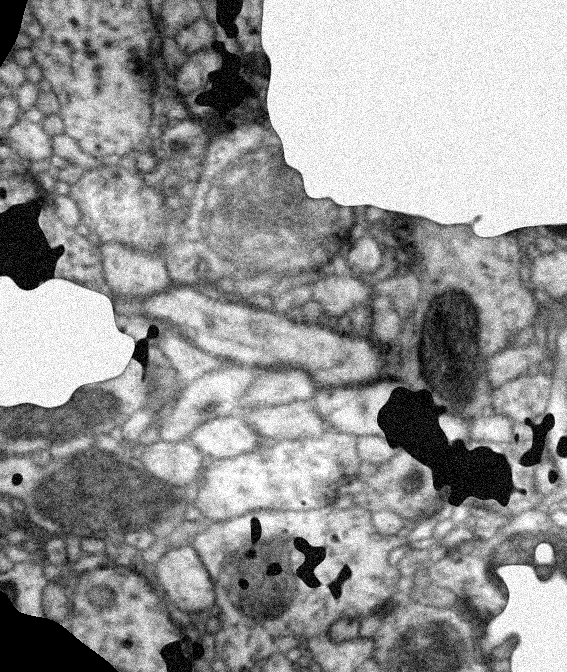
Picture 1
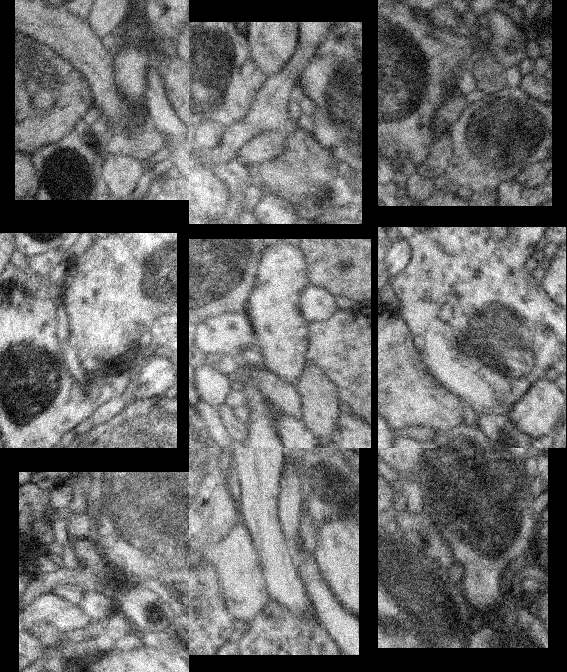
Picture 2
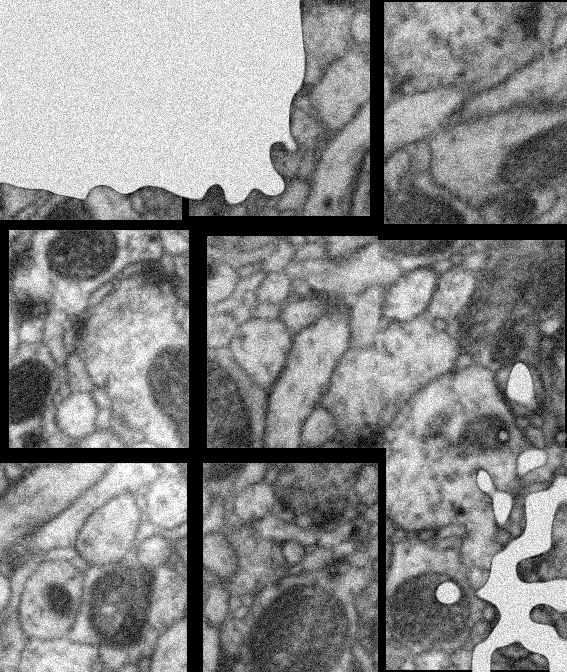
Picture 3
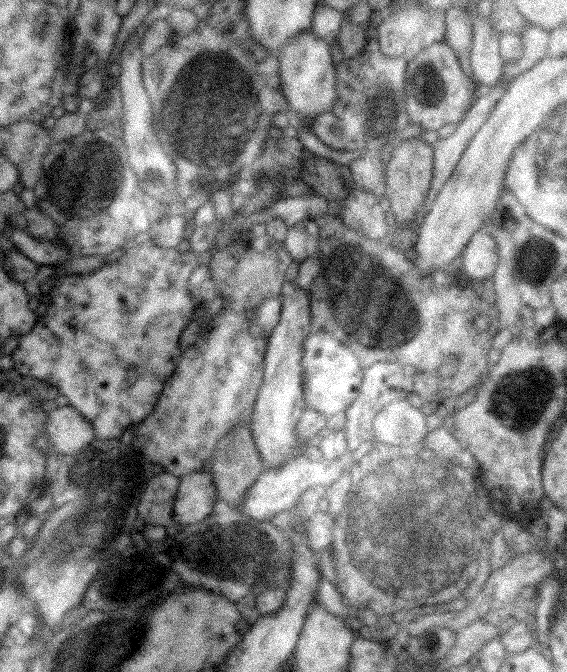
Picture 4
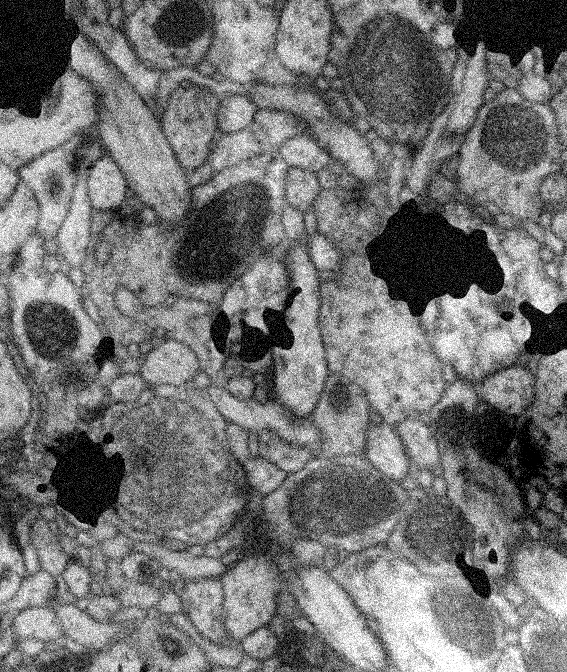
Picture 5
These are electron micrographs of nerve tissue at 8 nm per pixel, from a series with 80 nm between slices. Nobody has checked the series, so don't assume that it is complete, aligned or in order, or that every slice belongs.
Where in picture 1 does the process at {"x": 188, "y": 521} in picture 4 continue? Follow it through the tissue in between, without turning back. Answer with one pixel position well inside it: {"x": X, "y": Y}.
{"x": 231, "y": 436}

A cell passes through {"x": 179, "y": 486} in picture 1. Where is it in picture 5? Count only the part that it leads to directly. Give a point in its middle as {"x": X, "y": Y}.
{"x": 417, "y": 437}

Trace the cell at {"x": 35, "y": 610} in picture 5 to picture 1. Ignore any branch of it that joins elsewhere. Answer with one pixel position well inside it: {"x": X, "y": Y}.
{"x": 181, "y": 8}

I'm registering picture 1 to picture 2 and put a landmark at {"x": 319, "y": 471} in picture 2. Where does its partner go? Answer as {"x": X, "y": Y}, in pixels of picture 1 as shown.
{"x": 174, "y": 383}

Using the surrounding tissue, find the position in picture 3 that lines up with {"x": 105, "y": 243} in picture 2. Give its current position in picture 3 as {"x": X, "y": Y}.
{"x": 102, "y": 384}

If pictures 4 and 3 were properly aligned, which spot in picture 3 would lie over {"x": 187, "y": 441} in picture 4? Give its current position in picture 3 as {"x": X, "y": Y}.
{"x": 400, "y": 346}

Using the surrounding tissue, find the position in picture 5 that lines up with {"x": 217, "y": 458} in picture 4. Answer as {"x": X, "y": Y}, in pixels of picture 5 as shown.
{"x": 361, "y": 402}

